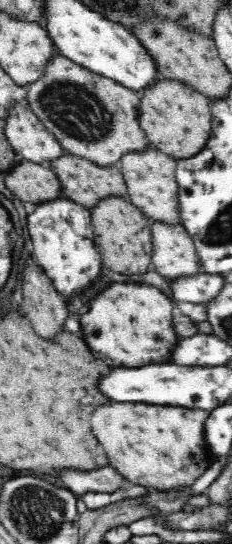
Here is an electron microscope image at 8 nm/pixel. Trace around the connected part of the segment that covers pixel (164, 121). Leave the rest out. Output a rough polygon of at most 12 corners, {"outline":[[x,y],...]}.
{"outline":[[155,77],[136,93],[149,143],[176,159],[211,133],[210,98]]}

